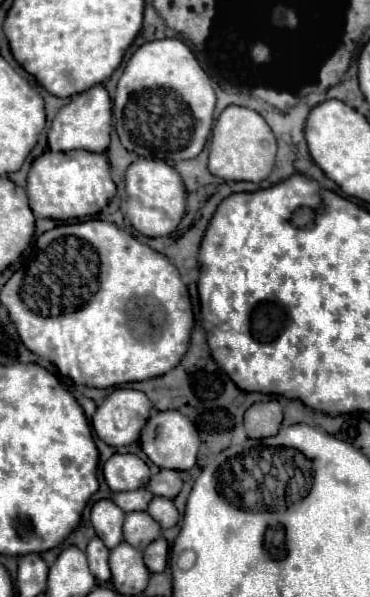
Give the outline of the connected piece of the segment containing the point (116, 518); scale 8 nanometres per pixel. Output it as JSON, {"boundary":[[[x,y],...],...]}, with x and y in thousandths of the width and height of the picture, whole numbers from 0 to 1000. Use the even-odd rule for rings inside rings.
{"boundary":[[[268,836],[246,849],[246,876],[257,883],[262,899],[273,899],[289,920],[305,920],[332,906],[332,893],[327,893],[332,869],[338,859],[316,853],[316,846],[305,846],[300,836]]]}

